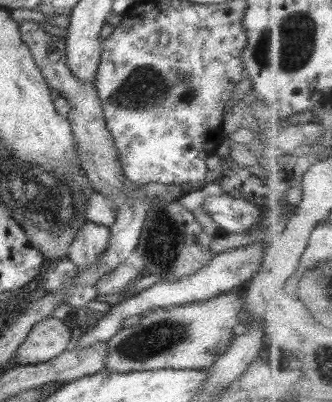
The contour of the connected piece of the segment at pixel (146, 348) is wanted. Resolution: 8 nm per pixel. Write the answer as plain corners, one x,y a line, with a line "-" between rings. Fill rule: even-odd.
238,290
201,302
156,309
142,315
136,325
120,329
105,345
107,371
129,373
156,369
207,370
235,338
232,329
241,323
242,296

